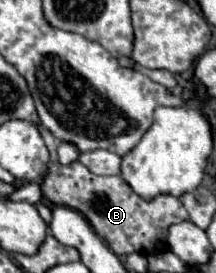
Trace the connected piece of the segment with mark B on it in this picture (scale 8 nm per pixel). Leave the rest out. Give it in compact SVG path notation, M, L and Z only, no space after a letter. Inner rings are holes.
M37 123L41 137L51 153L51 163L49 163L49 173L45 175L41 189L43 195L53 203L53 205L67 205L87 217L95 233L113 249L115 255L131 255L135 251L161 251L167 249L167 229L173 223L185 221L187 211L183 209L183 203L173 197L173 195L157 195L151 201L145 201L139 197L123 177L113 175L113 177L101 177L93 175L85 165L79 161L63 167L57 161L57 139L41 125Z

